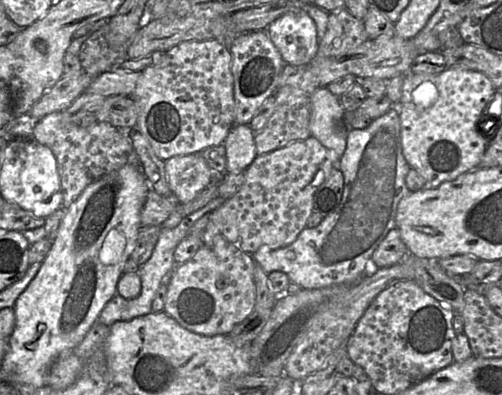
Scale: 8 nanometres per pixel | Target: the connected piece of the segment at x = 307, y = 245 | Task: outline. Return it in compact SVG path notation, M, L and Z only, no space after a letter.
M393 106L384 115L373 119L364 129L349 129L346 150L337 166L344 177L344 190L337 207L316 227L305 227L290 245L278 249L260 247L251 254L266 274L281 271L288 275L291 282L298 284L301 288L317 289L338 283L355 283L368 272L374 251L388 232L396 227L399 202L410 193L405 182L410 166L402 151L397 106Z

